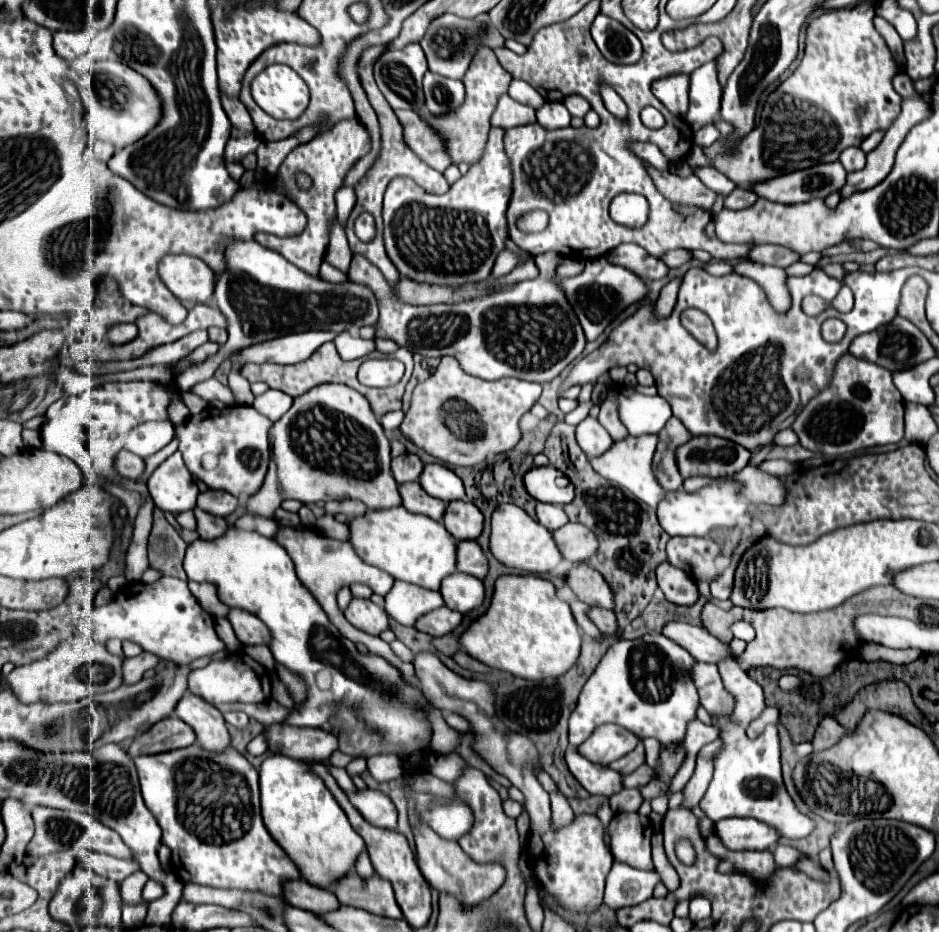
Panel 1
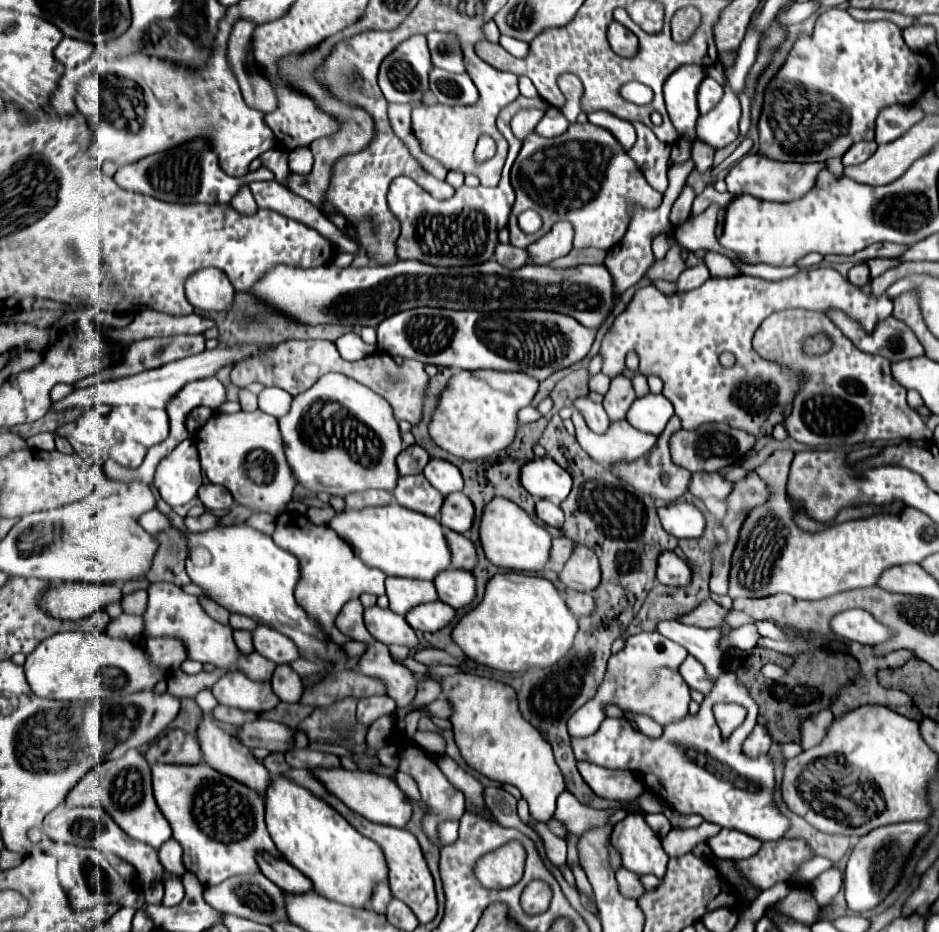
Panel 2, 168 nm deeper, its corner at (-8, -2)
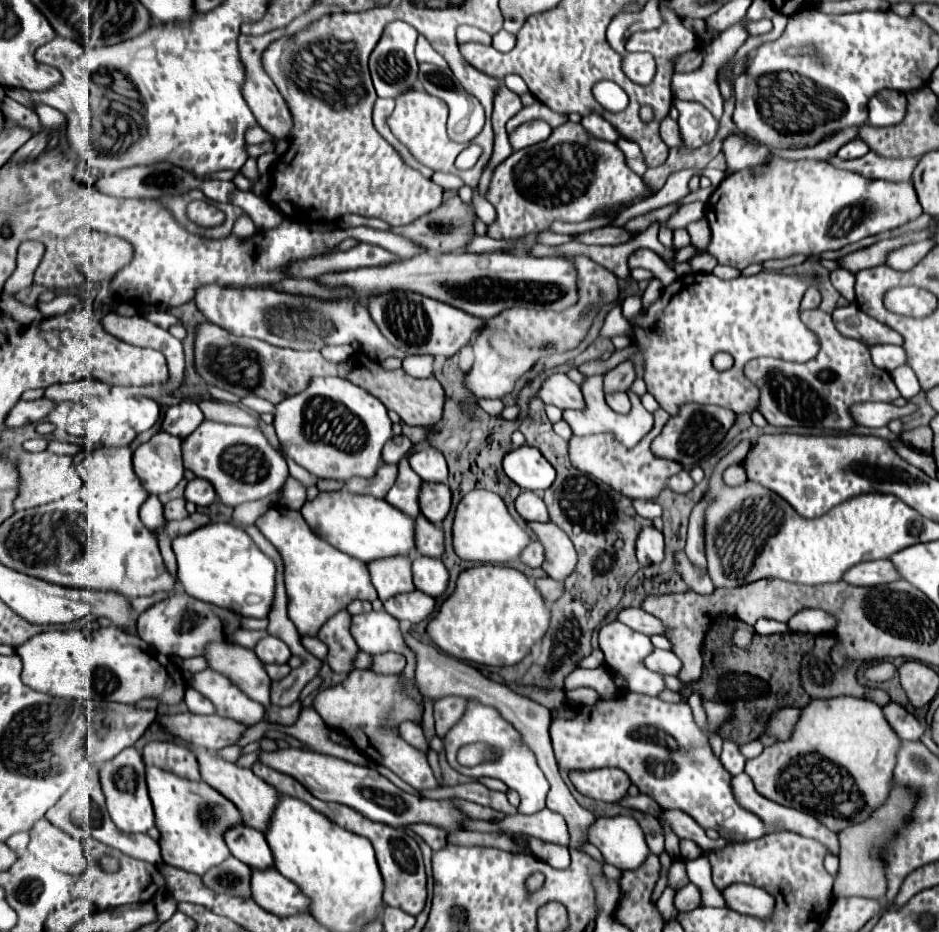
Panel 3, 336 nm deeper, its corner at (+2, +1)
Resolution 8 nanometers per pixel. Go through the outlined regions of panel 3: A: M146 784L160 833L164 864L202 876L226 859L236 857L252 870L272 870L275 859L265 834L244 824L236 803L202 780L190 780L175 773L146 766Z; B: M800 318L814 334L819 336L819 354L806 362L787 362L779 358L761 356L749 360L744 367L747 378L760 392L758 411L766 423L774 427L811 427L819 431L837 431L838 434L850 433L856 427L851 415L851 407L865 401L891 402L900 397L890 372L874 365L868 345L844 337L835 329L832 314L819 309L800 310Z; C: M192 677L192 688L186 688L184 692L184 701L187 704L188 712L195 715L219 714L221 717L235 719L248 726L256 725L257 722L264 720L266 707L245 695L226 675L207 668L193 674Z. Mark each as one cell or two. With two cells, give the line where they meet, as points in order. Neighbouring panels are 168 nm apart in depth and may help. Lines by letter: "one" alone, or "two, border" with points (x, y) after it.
A: two, border (244, 825), (234, 826), (224, 836), (232, 856)
B: one
C: two, border (192, 688), (200, 692), (212, 703), (216, 713)

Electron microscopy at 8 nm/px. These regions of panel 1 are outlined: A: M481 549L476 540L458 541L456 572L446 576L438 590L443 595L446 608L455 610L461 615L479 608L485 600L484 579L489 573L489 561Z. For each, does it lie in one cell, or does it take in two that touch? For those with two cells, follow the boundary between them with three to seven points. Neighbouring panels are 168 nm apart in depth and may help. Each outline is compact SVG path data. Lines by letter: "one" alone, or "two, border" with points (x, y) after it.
A: two, border (456, 571), (475, 575), (483, 581)

